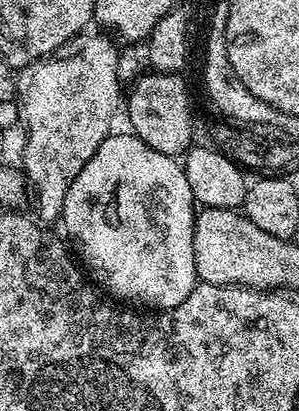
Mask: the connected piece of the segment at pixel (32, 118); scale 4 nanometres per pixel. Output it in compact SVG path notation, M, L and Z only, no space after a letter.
M97 33L98 35L90 34L75 35L63 47L58 48L51 55L47 55L45 59L38 59L36 62L21 68L16 75L16 103L20 108L21 126L26 126L26 148L22 151L22 163L20 162L20 167L28 180L29 186L32 188L32 203L38 206L39 216L37 215L37 218L39 220L57 220L61 216L64 197L68 193L72 181L80 173L80 169L84 169L84 165L90 160L92 153L96 153L96 149L100 149L100 145L106 140L106 136L111 134L112 127L110 127L110 122L114 119L114 106L117 103L119 106L120 103L120 95L118 99L118 51L114 48L116 46L115 40L102 33Z

